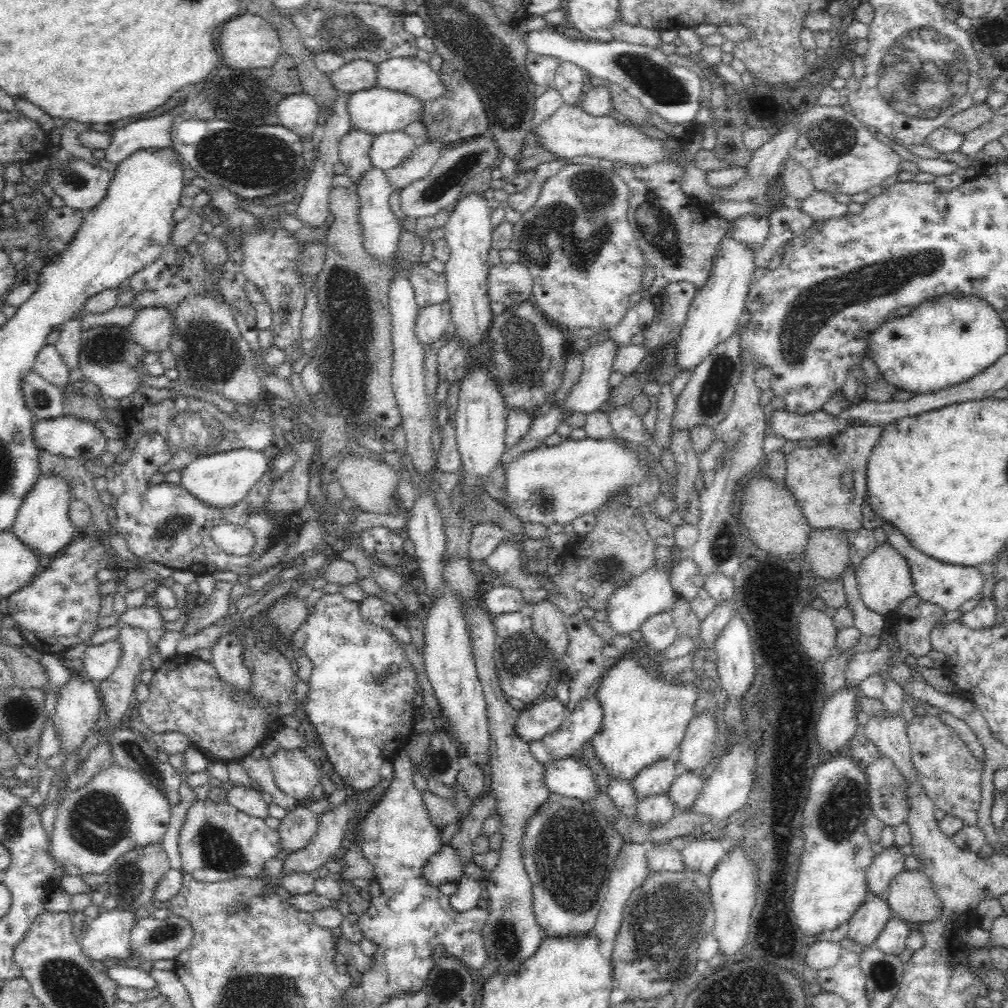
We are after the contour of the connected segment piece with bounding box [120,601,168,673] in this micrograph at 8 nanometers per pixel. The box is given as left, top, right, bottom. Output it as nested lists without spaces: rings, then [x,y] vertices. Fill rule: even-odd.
[[[150,601],[142,604],[139,607],[129,608],[120,616],[121,625],[138,627],[148,633],[149,645],[151,646],[150,655],[148,659],[151,663],[151,673],[155,671],[164,663],[164,659],[160,655],[158,644],[160,638],[168,632],[165,628],[165,620],[161,616],[159,606]]]

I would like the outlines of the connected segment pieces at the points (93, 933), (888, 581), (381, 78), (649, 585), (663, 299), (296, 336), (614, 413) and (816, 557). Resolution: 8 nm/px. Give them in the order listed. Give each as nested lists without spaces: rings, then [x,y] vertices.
[[[124,907],[100,909],[96,917],[89,919],[89,927],[80,937],[84,954],[98,962],[114,956],[127,958],[131,952],[131,930],[140,916]]]
[[[888,541],[876,544],[876,548],[862,560],[855,575],[862,600],[880,617],[887,615],[890,617],[892,610],[915,592],[907,558],[902,556],[902,553],[898,552]]]
[[[398,56],[377,65],[377,85],[382,88],[413,94],[424,101],[443,97],[447,91],[439,71],[434,71],[428,61]]]
[[[654,560],[654,564],[648,570],[634,576],[624,586],[616,590],[608,599],[608,604],[605,608],[608,612],[607,623],[612,627],[612,630],[620,632],[620,634],[630,635],[632,631],[639,630],[640,626],[648,618],[668,610],[677,597],[670,584],[670,574],[675,566],[676,564],[671,566],[669,562],[660,566],[657,560]]]
[[[684,280],[668,284],[664,290],[653,296],[657,316],[643,332],[643,345],[647,352],[662,348],[679,336],[697,292],[698,288],[692,282]]]
[[[284,229],[278,230],[276,234],[273,232],[244,234],[241,246],[244,260],[240,269],[248,281],[256,285],[271,306],[273,312],[272,326],[269,328],[271,344],[282,349],[290,344],[297,345],[301,338],[301,316],[307,296],[304,277],[300,275],[297,267],[305,243],[295,238],[294,233]]]
[[[631,403],[615,407],[608,416],[613,434],[618,438],[638,445],[650,444],[650,434],[642,424],[642,416],[631,407]]]
[[[841,528],[812,529],[804,555],[810,556],[815,576],[826,580],[841,578],[844,568],[851,562],[847,532]]]

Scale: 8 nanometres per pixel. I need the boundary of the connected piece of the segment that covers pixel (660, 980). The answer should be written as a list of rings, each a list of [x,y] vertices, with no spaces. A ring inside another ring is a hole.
[[[649,870],[646,880],[632,890],[630,898],[624,906],[624,913],[614,940],[611,961],[614,967],[613,986],[624,990],[628,1001],[635,999],[648,1000],[656,996],[675,993],[676,986],[680,986],[688,974],[696,968],[698,962],[695,951],[700,941],[708,933],[713,932],[715,918],[710,892],[701,891],[694,879],[685,870]]]

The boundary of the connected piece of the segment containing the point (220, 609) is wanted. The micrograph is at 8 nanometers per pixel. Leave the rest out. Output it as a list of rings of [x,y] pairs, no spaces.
[[[216,582],[215,589],[211,597],[206,600],[204,609],[200,607],[192,611],[190,620],[184,628],[184,635],[194,635],[203,627],[214,625],[218,619],[228,615],[230,608],[230,593],[233,588],[233,582]]]

